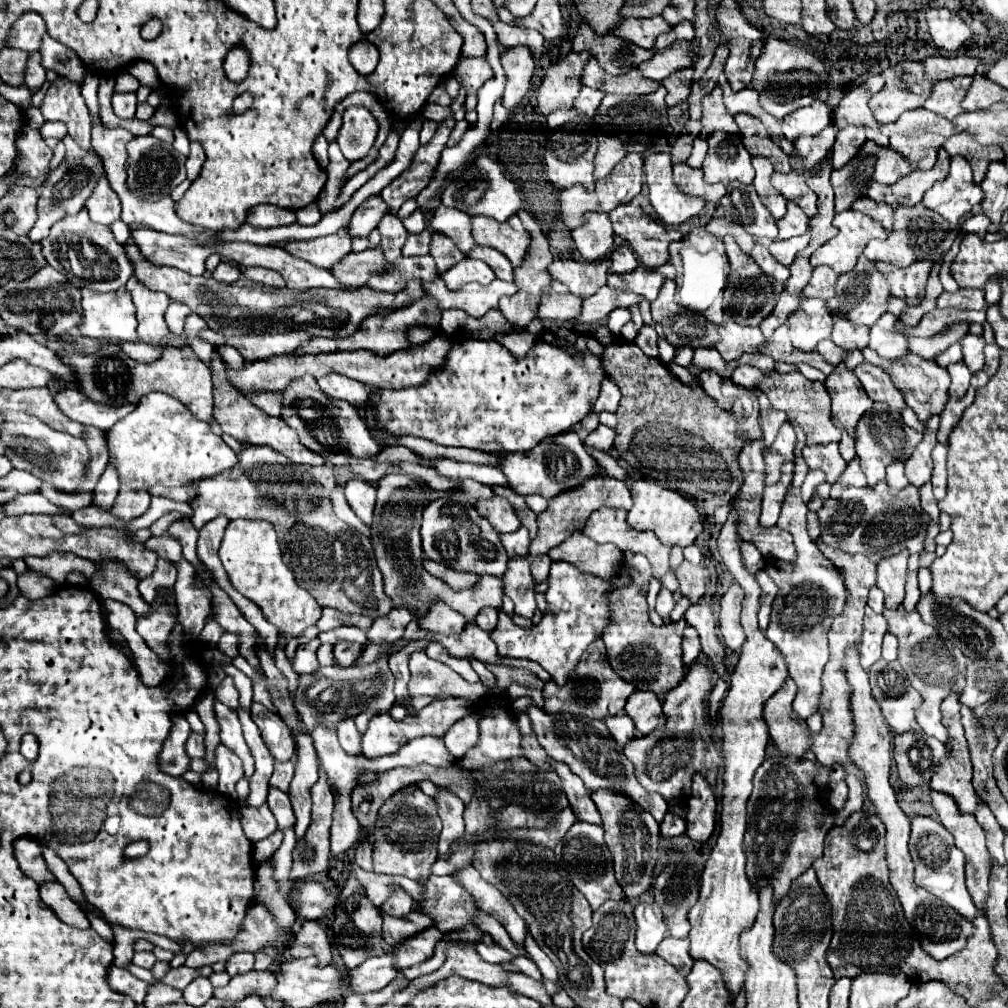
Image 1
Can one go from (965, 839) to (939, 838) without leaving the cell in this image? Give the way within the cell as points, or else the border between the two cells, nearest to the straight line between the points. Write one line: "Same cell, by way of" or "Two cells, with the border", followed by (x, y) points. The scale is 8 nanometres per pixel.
Two cells, with the border (938, 820), (952, 834), (956, 847), (965, 856), (965, 882), (978, 911)

